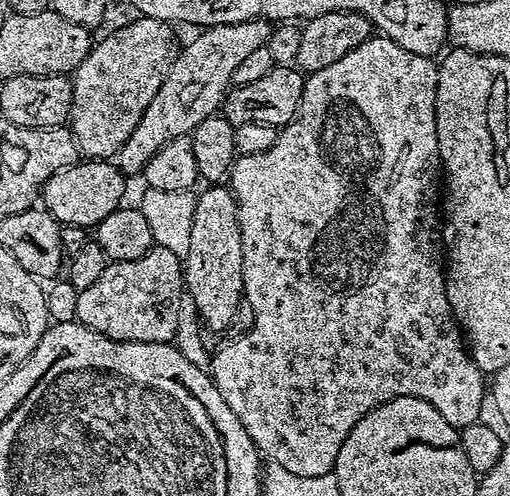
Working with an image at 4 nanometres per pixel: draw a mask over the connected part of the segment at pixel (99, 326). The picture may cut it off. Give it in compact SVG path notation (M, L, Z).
M156 246L133 262L108 263L100 280L79 292L75 319L89 330L125 344L169 344L177 334L183 300L185 304L184 261L173 250Z

